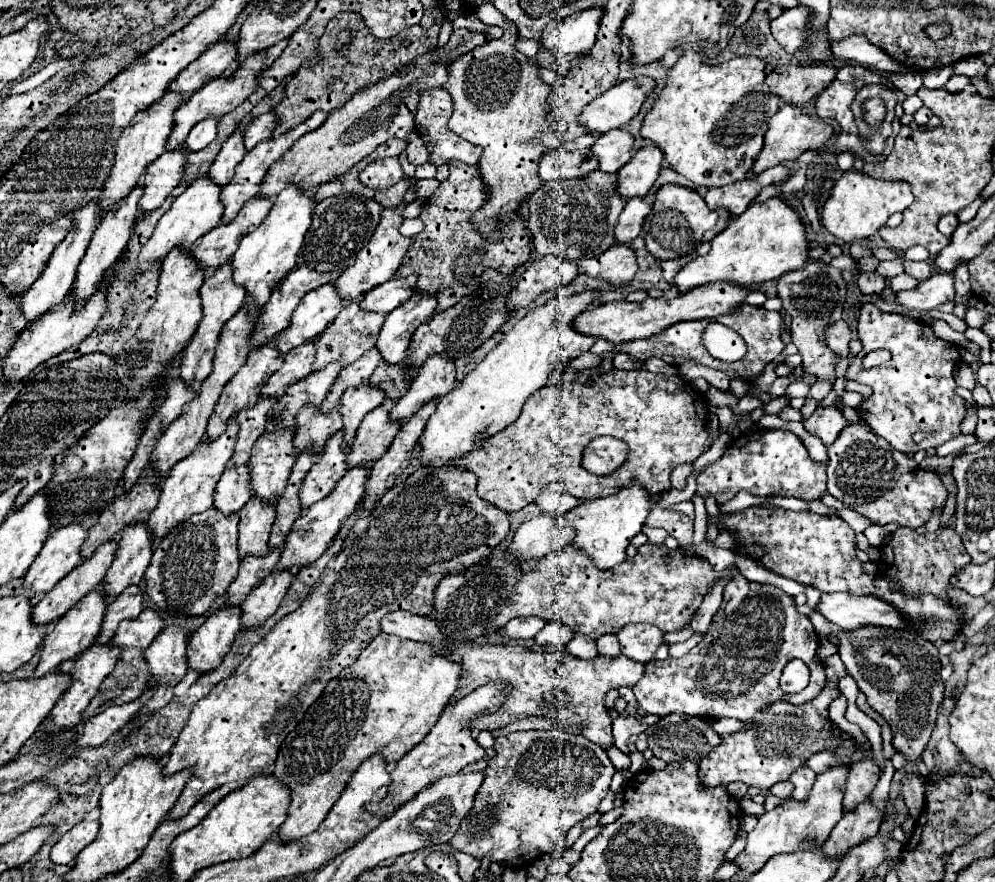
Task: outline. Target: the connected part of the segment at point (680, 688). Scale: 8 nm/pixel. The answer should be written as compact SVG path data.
M736 574L724 586L724 596L728 596L728 604L722 604L722 608L712 618L710 632L706 632L704 638L686 656L678 660L668 658L664 662L652 660L646 664L644 676L638 680L636 688L632 688L644 712L656 714L656 716L668 716L672 712L680 712L680 714L700 716L706 720L716 716L730 716L740 722L746 722L754 718L756 712L764 710L768 704L786 698L786 694L778 686L778 680L784 666L794 658L804 660L806 666L812 668L812 680L806 686L806 690L796 694L796 704L804 704L812 700L824 688L826 674L824 674L824 666L818 662L820 658L816 656L820 638L814 632L814 626L808 620L808 616L798 612L794 596L788 596L784 590L770 584L750 582L742 574Z

